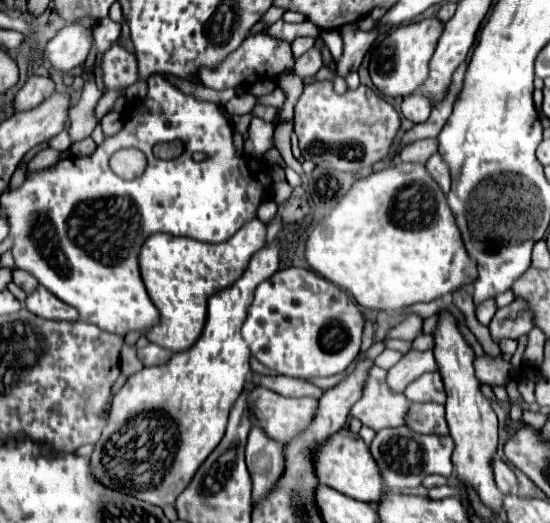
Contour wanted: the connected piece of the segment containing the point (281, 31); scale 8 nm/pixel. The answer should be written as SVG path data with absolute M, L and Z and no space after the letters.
M278 20L278 22L274 22L268 28L268 36L274 36L274 38L286 40L286 42L292 42L298 36L312 36L312 38L316 38L320 32L322 30L314 30L312 28L312 22L310 20L306 20L302 24L288 24L284 20Z

